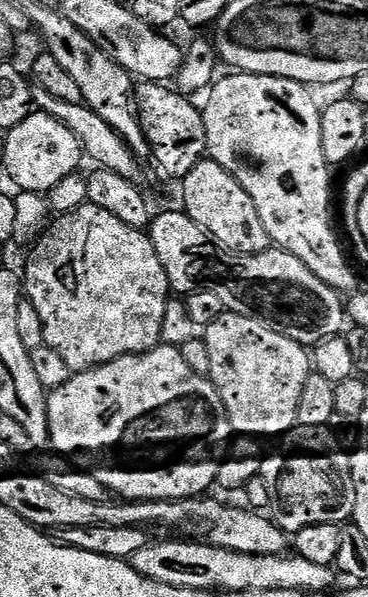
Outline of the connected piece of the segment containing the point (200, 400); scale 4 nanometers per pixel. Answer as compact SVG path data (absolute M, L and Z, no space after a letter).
M159 345L144 351L140 355L125 355L119 359L108 361L99 367L93 367L87 371L79 371L71 374L70 380L60 389L49 392L46 404L48 405L48 425L50 426L49 446L59 455L67 457L78 457L74 455L91 455L98 462L98 467L93 468L96 481L100 481L115 496L126 501L137 501L139 499L193 499L207 494L206 491L218 482L218 467L228 454L228 448L232 443L232 436L235 434L234 426L226 412L224 401L220 393L209 378L192 369L188 361L184 361L181 350L176 347Z

